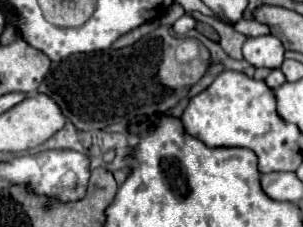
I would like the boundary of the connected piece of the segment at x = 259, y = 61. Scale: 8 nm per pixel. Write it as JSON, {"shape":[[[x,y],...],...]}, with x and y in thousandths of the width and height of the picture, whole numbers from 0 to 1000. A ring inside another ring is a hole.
{"shape":[[[881,150],[881,159],[848,159],[809,167],[802,194],[802,256],[835,282],[842,300],[855,291],[881,291],[881,300],[921,300],[934,273],[934,203],[921,185],[921,167]]]}

